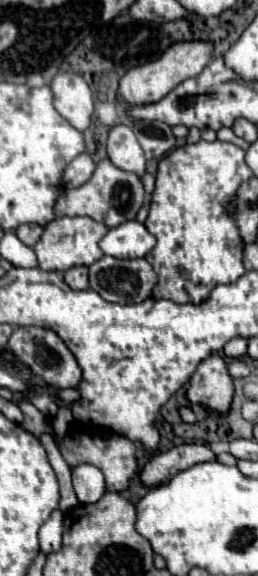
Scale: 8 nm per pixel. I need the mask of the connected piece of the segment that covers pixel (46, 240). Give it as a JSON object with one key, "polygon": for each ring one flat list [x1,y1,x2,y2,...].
{"polygon":[[62,216,52,220,46,228,44,234,40,236,40,242,36,242,34,252,38,258,38,268,48,270,48,272,66,272,74,266,90,266,102,256,102,250,98,248,98,242,104,238,108,228,100,222,94,222,88,216]]}

